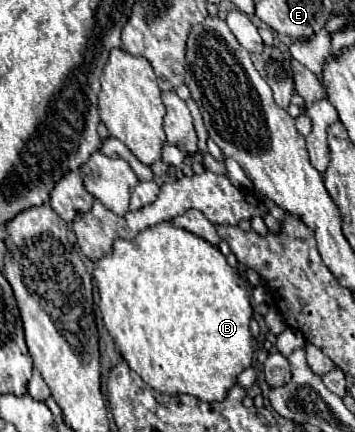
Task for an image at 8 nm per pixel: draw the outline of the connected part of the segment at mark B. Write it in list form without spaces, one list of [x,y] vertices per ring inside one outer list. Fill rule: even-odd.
[[[170,221],[140,231],[134,239],[116,239],[114,251],[96,261],[93,281],[100,294],[98,307],[114,345],[132,371],[152,389],[168,395],[192,395],[200,401],[220,401],[236,377],[252,365],[250,285],[234,273],[218,247]]]

